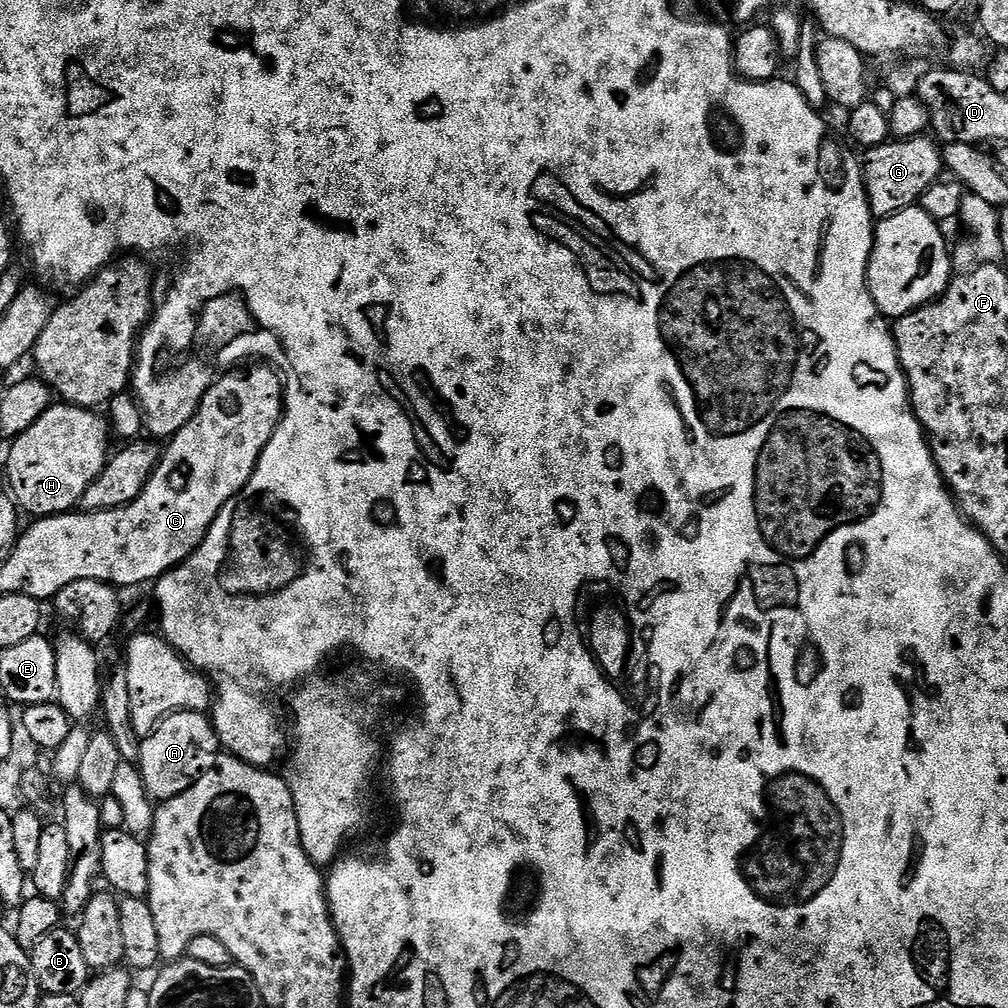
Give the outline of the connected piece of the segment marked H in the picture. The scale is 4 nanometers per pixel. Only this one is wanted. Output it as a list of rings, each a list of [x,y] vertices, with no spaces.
[[[53,403],[34,426],[11,441],[6,484],[12,499],[32,518],[73,511],[110,459],[108,438],[110,424],[99,411]]]

